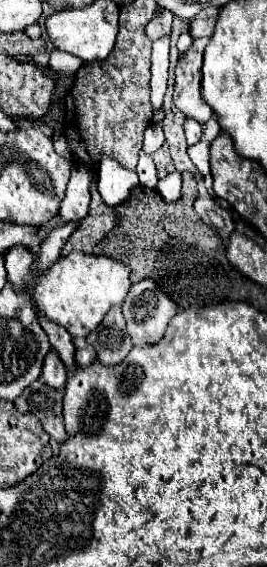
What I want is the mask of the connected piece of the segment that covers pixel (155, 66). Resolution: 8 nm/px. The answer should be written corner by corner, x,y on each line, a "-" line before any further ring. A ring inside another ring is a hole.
160,37
154,41
152,51
152,77
150,77
150,89
152,89
152,109
160,111
162,97
166,93
166,81
168,81
168,49
170,49
170,37

